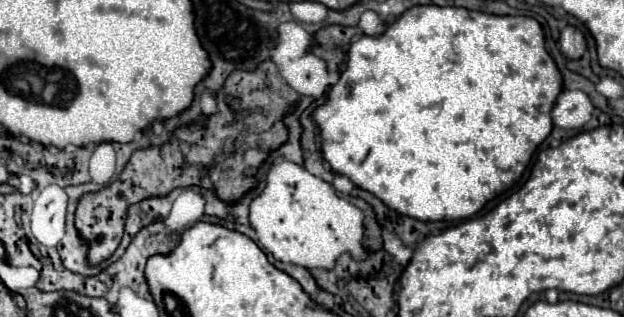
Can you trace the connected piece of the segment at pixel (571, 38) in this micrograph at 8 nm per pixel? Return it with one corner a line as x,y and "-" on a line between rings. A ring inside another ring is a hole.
567,25
559,35
559,49
567,59
579,59
587,49
583,31

